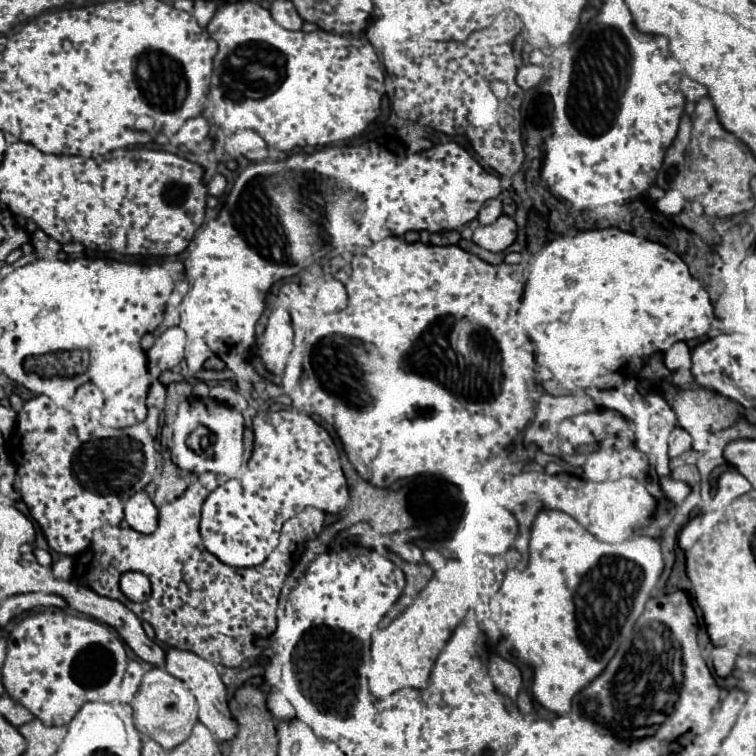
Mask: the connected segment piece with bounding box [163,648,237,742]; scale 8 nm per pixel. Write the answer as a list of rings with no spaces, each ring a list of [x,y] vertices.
[[[167,648],[165,650],[165,666],[163,668],[171,676],[185,682],[189,686],[189,690],[195,694],[197,704],[199,704],[199,720],[213,732],[213,736],[219,742],[229,742],[233,738],[233,734],[237,732],[237,722],[233,722],[233,718],[229,714],[227,688],[221,682],[221,676],[219,676],[217,668],[211,662],[199,658],[197,654],[189,652],[189,650],[177,650],[177,648]]]

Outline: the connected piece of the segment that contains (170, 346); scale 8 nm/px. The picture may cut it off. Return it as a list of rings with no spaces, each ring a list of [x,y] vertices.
[[[169,328],[165,330],[153,344],[153,348],[147,352],[149,358],[149,374],[153,378],[159,378],[165,370],[175,368],[181,364],[185,352],[185,332],[181,328]]]

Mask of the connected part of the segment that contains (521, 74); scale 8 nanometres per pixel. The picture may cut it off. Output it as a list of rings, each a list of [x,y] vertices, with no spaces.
[[[527,64],[527,66],[519,68],[519,72],[517,72],[517,84],[523,90],[529,90],[529,88],[537,86],[541,78],[543,78],[543,68],[535,66],[535,64]]]

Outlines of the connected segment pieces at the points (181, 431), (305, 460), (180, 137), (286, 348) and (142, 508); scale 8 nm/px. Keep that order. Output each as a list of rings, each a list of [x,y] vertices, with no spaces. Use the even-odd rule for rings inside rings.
[[[211,398],[183,400],[173,424],[173,450],[171,460],[181,470],[193,474],[215,472],[235,476],[243,464],[243,416],[239,410],[219,404]]]
[[[295,410],[259,412],[253,418],[253,436],[247,472],[241,478],[217,486],[207,496],[201,512],[201,536],[205,548],[233,568],[253,568],[263,564],[279,544],[283,522],[297,518],[305,508],[339,514],[349,500],[337,444],[311,416]]]
[[[203,116],[187,120],[181,130],[171,138],[171,144],[201,144],[209,136],[209,124]]]
[[[275,308],[259,342],[259,356],[269,372],[283,374],[289,352],[293,350],[293,328],[285,308]]]
[[[137,492],[127,500],[125,520],[141,534],[153,534],[157,530],[157,508],[145,492]]]

